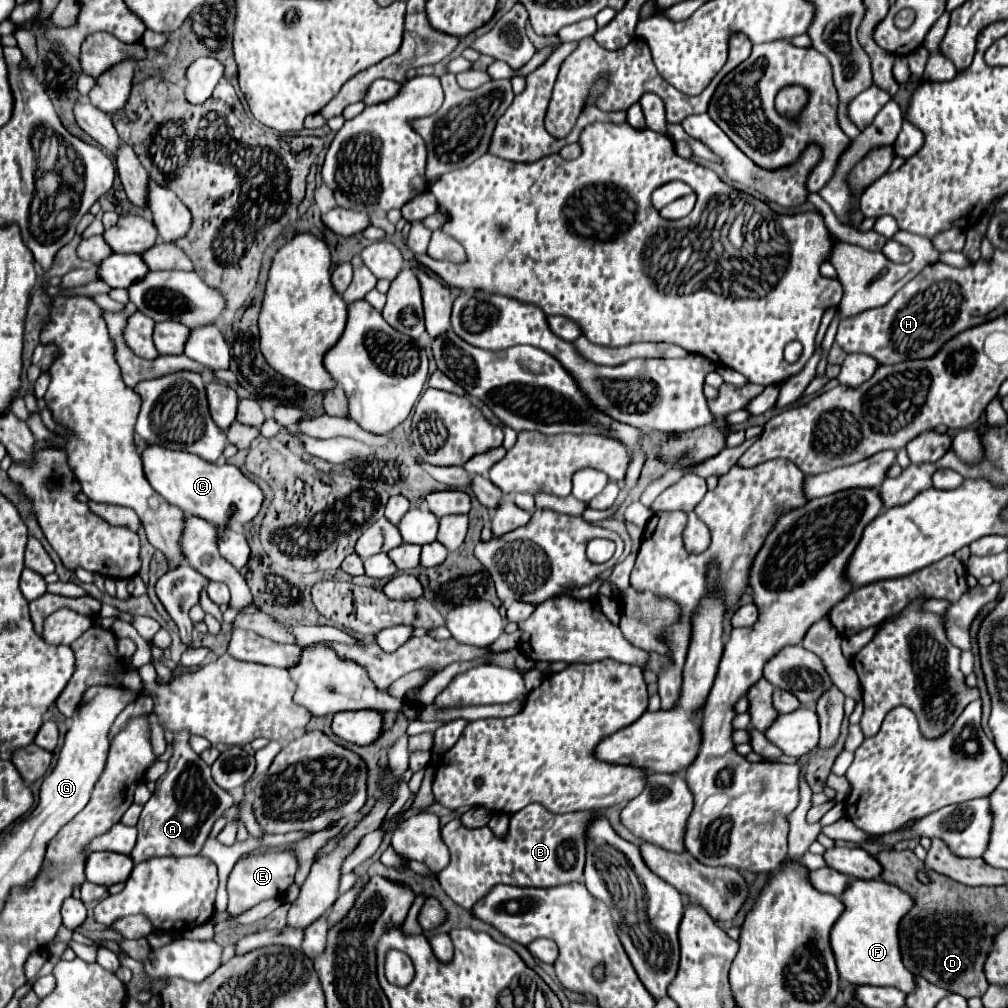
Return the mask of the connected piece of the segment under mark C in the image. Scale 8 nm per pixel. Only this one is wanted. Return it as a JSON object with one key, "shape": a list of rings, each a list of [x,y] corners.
{"shape":[[[146,446],[142,462],[152,488],[170,504],[178,506],[186,516],[204,518],[214,526],[242,526],[250,522],[262,506],[262,490],[232,464],[210,464],[194,454],[174,452],[162,446]]]}

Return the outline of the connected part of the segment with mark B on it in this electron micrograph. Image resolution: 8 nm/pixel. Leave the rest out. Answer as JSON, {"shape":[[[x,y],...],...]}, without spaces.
{"shape":[[[530,804],[530,808],[512,816],[510,832],[504,838],[494,836],[488,826],[470,830],[454,818],[442,828],[442,838],[450,850],[450,864],[438,872],[438,882],[442,890],[466,910],[486,898],[486,892],[498,884],[550,888],[566,882],[582,882],[586,864],[586,828],[590,820],[594,820],[594,814],[596,810],[550,816],[540,804]]]}

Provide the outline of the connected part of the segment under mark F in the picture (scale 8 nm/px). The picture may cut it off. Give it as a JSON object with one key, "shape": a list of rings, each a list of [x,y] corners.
{"shape":[[[850,878],[840,900],[844,904],[844,912],[830,930],[830,948],[836,958],[840,978],[854,986],[894,986],[910,994],[916,984],[914,976],[902,964],[896,934],[898,920],[902,920],[902,916],[910,910],[910,904],[914,904],[910,896],[898,886],[890,886],[878,878]]]}

